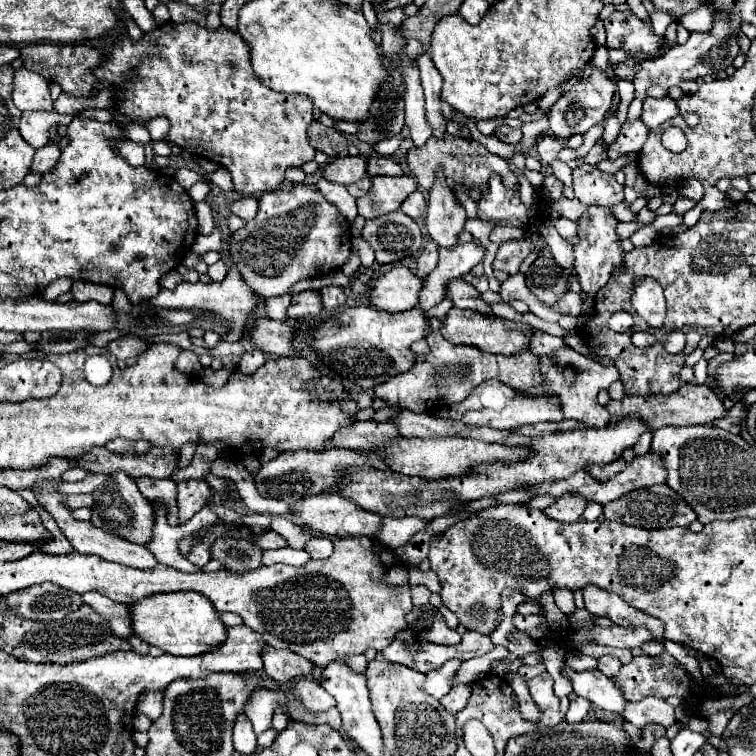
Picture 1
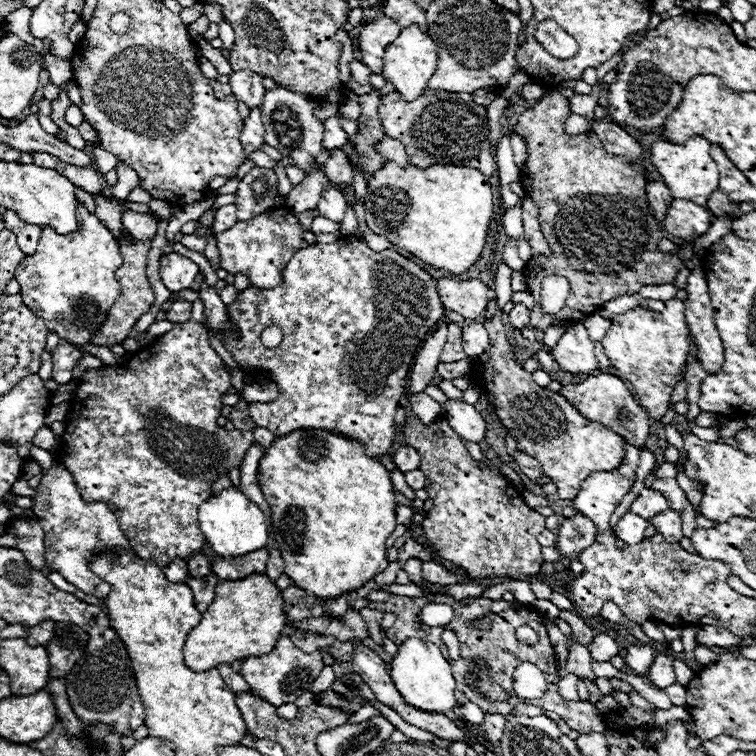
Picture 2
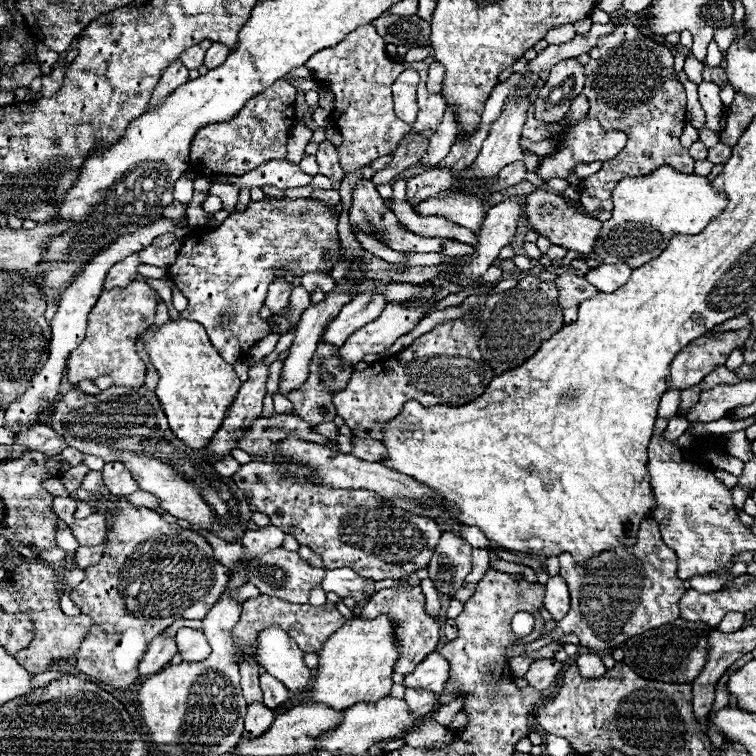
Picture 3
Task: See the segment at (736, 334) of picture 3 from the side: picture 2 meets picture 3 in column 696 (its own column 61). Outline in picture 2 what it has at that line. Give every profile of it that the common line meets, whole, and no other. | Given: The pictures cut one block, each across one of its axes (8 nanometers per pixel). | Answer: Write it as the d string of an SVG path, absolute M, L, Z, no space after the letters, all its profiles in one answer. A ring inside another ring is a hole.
M60 340L56 350L52 352L52 362L54 362L54 370L52 370L52 378L58 384L66 384L72 380L72 370L78 364L82 352L78 346L70 344L68 340Z

